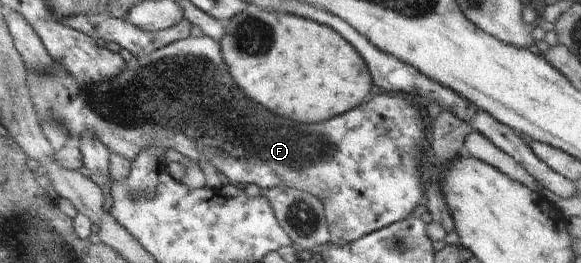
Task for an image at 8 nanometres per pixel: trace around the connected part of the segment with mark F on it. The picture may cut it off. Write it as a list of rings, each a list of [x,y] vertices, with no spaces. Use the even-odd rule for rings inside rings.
[[[189,35],[183,40],[172,42],[159,50],[153,50],[149,54],[139,54],[139,56],[132,56],[129,62],[125,63],[125,68],[121,70],[121,74],[117,74],[111,82],[97,82],[97,84],[79,82],[75,80],[58,60],[55,61],[55,72],[43,72],[43,74],[37,74],[35,70],[27,71],[27,78],[25,78],[25,88],[27,88],[27,94],[33,102],[33,112],[37,114],[38,120],[41,122],[47,122],[51,118],[51,114],[55,118],[59,118],[65,128],[69,130],[69,134],[74,136],[76,141],[83,136],[83,134],[93,134],[95,138],[99,138],[110,152],[117,152],[121,154],[123,158],[132,161],[137,158],[137,154],[145,148],[171,148],[177,150],[177,152],[187,156],[189,160],[193,162],[211,162],[213,166],[218,170],[220,175],[224,177],[224,181],[235,186],[244,188],[248,184],[256,184],[260,190],[267,190],[267,188],[273,188],[275,186],[287,186],[287,188],[297,188],[297,190],[305,190],[309,194],[313,194],[315,198],[323,204],[325,218],[327,220],[327,228],[330,234],[330,241],[337,243],[338,241],[344,241],[350,243],[354,240],[359,240],[371,232],[379,230],[384,226],[389,226],[394,222],[399,222],[404,218],[407,218],[415,207],[424,201],[423,197],[423,184],[421,184],[421,164],[426,159],[423,154],[423,145],[426,143],[425,138],[425,124],[419,116],[419,112],[415,110],[415,106],[401,98],[401,96],[393,96],[393,94],[377,94],[373,92],[370,97],[359,106],[331,118],[331,120],[325,120],[325,122],[319,122],[319,124],[297,124],[293,120],[287,120],[287,118],[281,118],[281,116],[275,116],[273,112],[269,112],[267,108],[263,108],[261,104],[257,104],[255,100],[251,100],[237,84],[235,80],[231,78],[229,74],[229,68],[227,63],[221,56],[221,48],[219,48],[219,41],[209,38],[208,36],[194,37]],[[221,76],[223,76],[223,120],[221,120]]]

